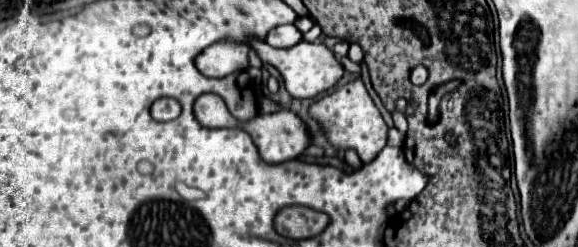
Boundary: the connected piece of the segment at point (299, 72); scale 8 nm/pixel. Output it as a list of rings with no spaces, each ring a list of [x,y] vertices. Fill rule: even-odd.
[[[251,35],[247,37],[247,43],[251,49],[257,51],[261,63],[269,63],[275,69],[279,69],[285,89],[291,97],[297,99],[313,99],[315,95],[319,95],[321,91],[333,87],[341,75],[343,75],[343,67],[341,63],[333,57],[333,53],[323,45],[323,43],[309,43],[309,41],[299,41],[295,47],[289,49],[275,49],[271,45],[267,45],[265,41],[261,41],[259,37]]]

